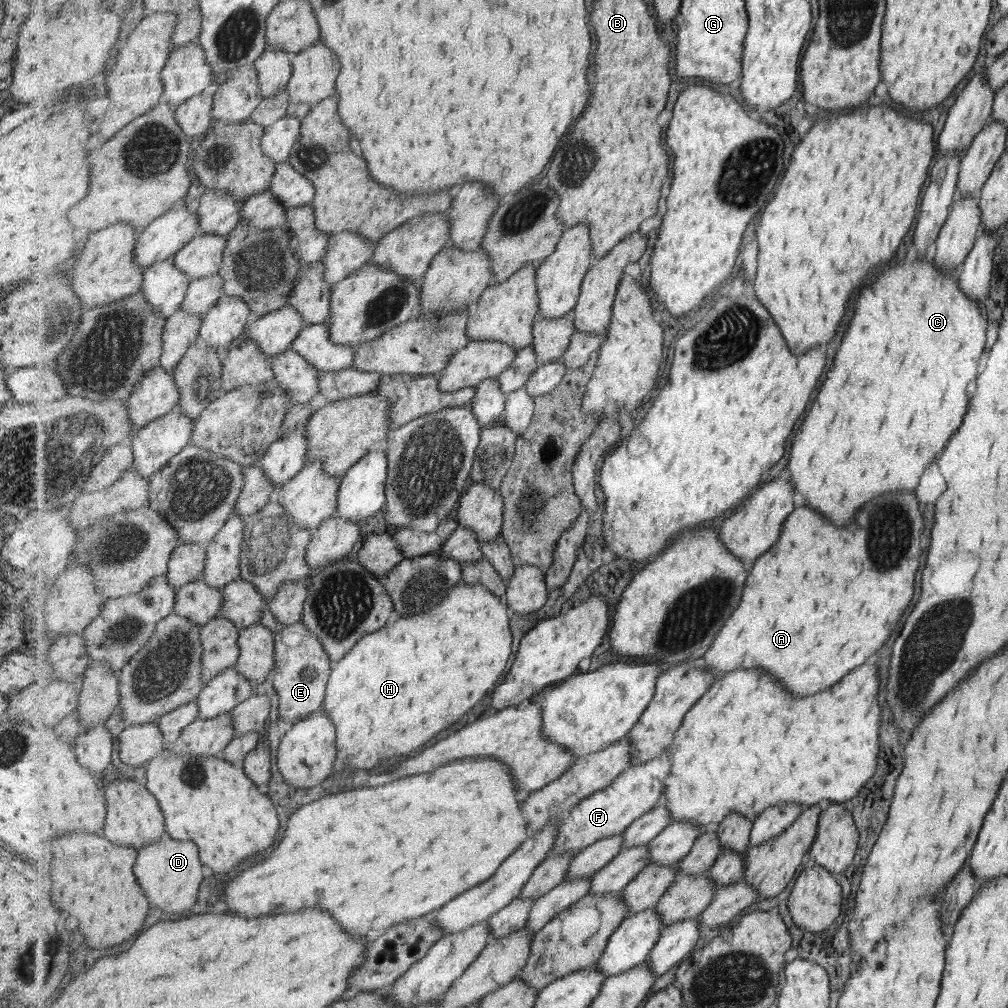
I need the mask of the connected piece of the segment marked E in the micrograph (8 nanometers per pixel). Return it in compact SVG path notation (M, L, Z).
M303 620L278 628L275 642L273 686L279 698L282 722L292 726L323 706L327 696L328 682L332 675L333 662L323 643Z

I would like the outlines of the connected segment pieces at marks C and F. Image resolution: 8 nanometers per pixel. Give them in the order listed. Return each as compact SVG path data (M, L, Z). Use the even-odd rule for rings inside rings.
M932 253L926 256L916 256L916 259L910 264L895 264L893 268L885 270L883 274L877 276L877 280L863 288L863 294L857 302L857 316L851 320L851 326L843 338L843 344L835 356L833 368L827 372L827 380L817 394L817 400L813 408L809 410L809 416L797 430L797 436L794 436L791 448L791 460L788 460L789 472L791 472L791 482L795 484L795 490L803 496L805 504L819 510L823 516L827 516L833 524L837 526L849 526L857 512L871 502L873 498L879 498L881 494L889 492L899 492L899 490L913 490L917 486L917 480L921 472L925 472L926 466L936 460L947 440L962 425L962 419L966 414L967 403L967 384L975 376L977 360L985 348L985 310L979 302L971 300L966 294L958 289L955 272L942 272L932 264Z
M669 751L648 762L632 765L622 772L611 786L587 797L563 817L559 836L555 840L550 856L580 853L589 846L595 845L595 842L621 835L621 832L626 831L633 821L651 812L663 801L664 786L667 784L666 780L670 772Z

